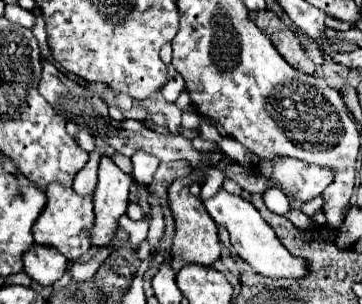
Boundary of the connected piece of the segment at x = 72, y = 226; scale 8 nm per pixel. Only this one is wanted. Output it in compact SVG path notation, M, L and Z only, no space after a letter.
M49 184L45 192L47 192L47 206L33 226L35 242L57 248L69 260L81 258L91 248L89 236L91 236L91 226L95 222L91 196L81 196L73 190L73 186L63 188L63 184Z

